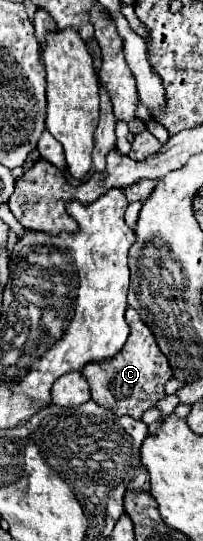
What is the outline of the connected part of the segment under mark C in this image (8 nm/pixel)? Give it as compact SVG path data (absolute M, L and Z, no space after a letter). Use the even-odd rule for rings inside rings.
M127 308L125 314L131 334L123 346L121 352L117 352L111 360L105 362L91 362L83 368L83 376L91 386L91 398L109 410L113 410L119 416L131 416L141 418L149 408L155 408L161 398L165 398L165 382L173 376L167 358L159 350L153 332L141 322L137 310Z

